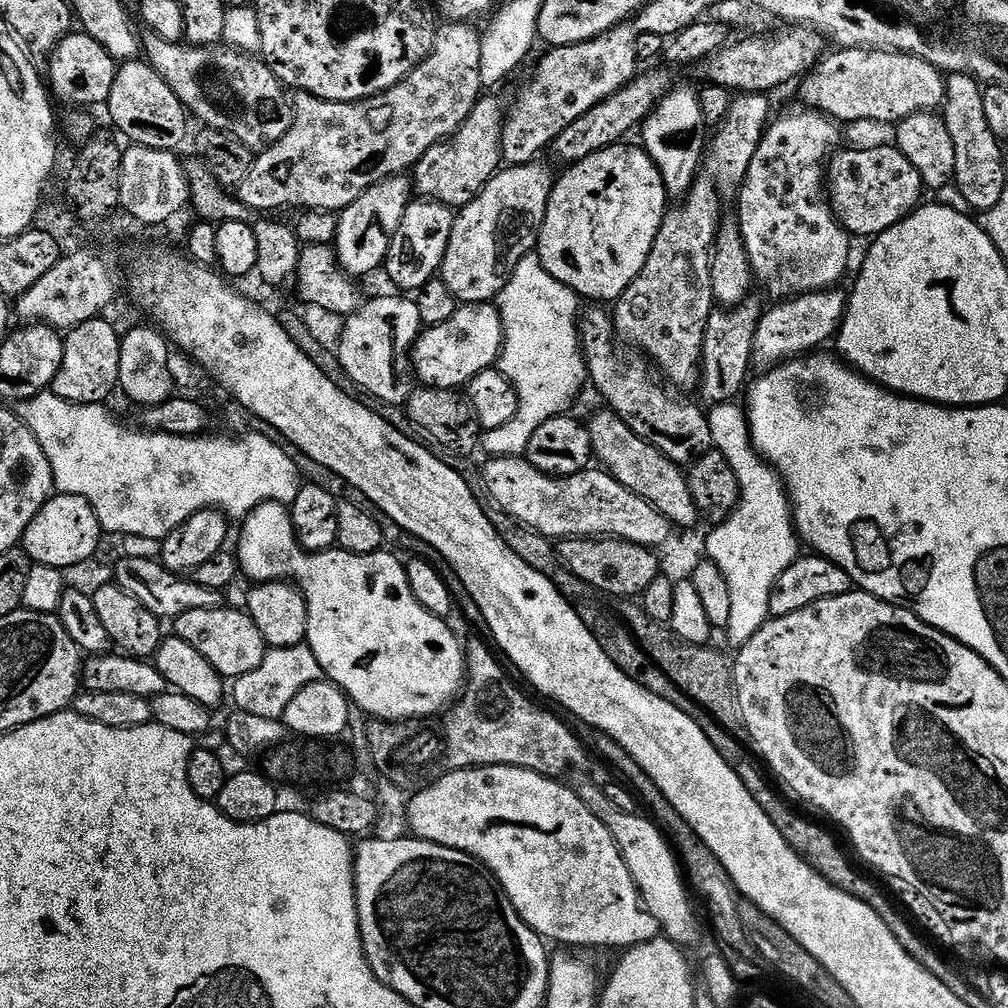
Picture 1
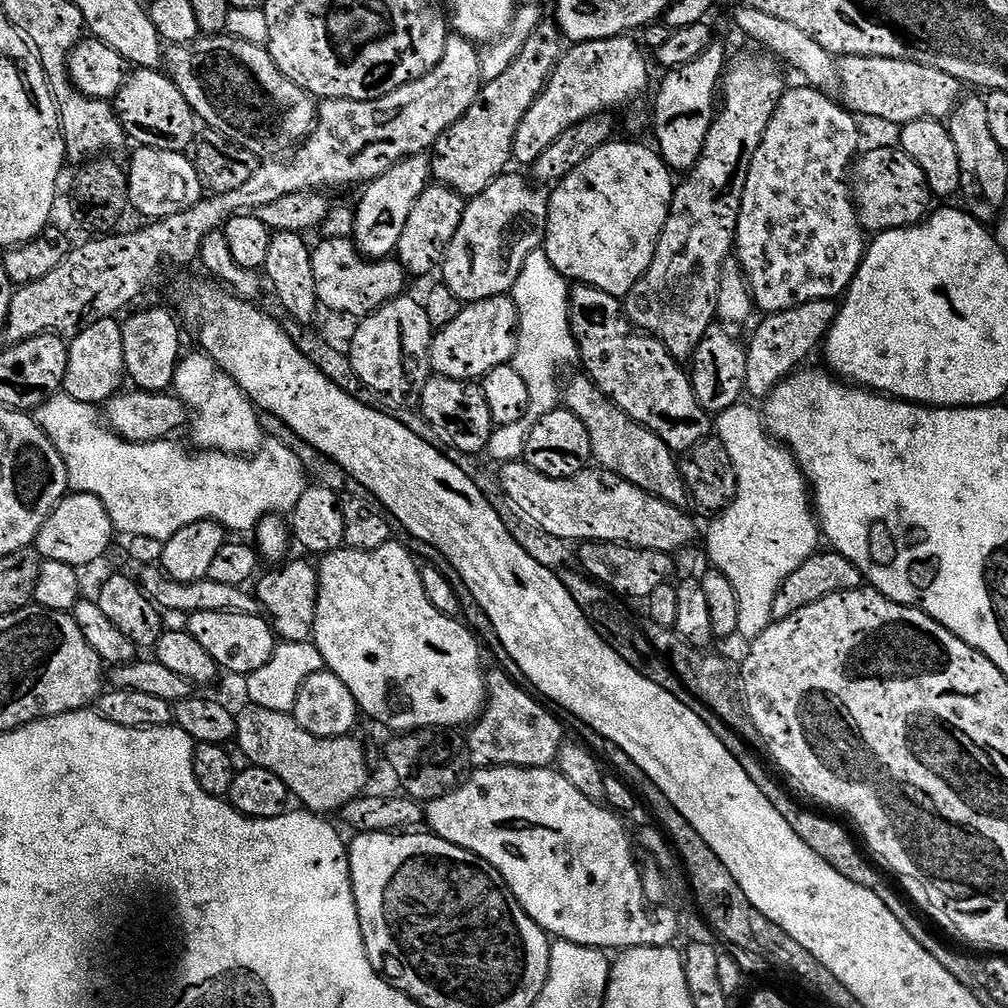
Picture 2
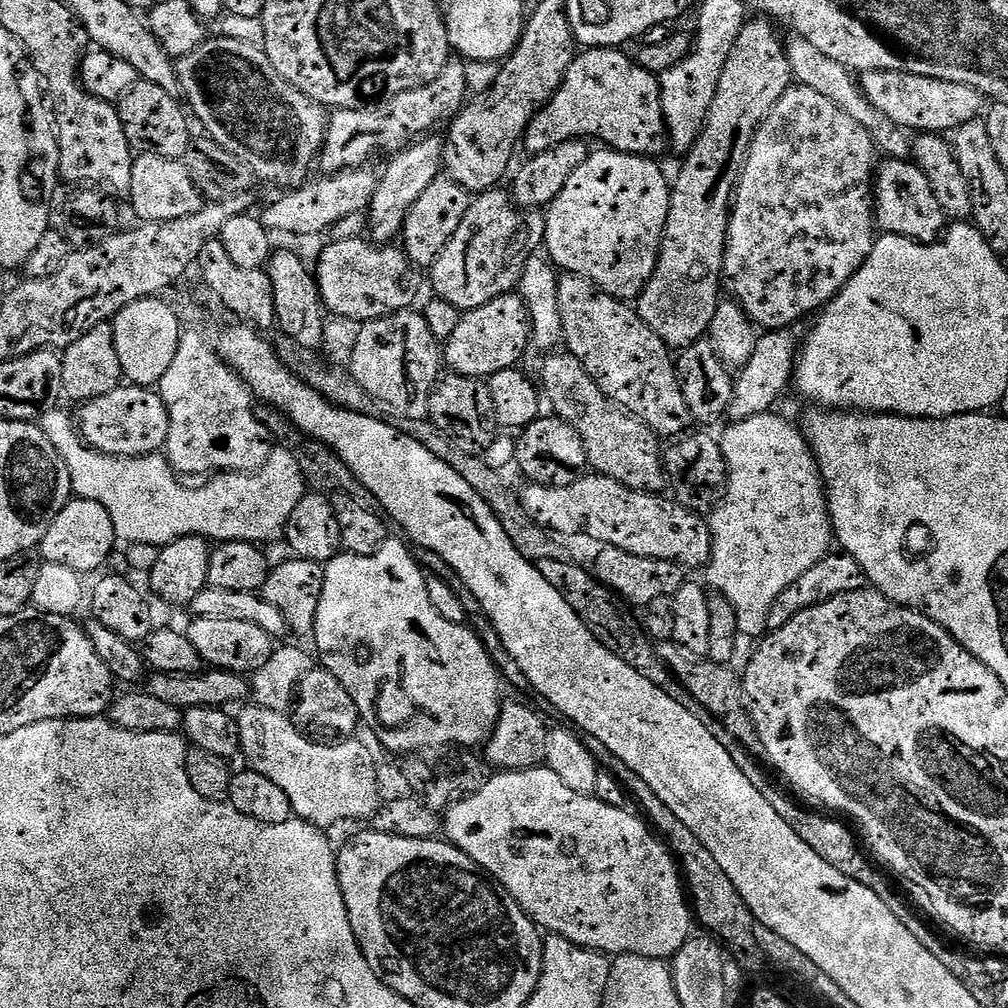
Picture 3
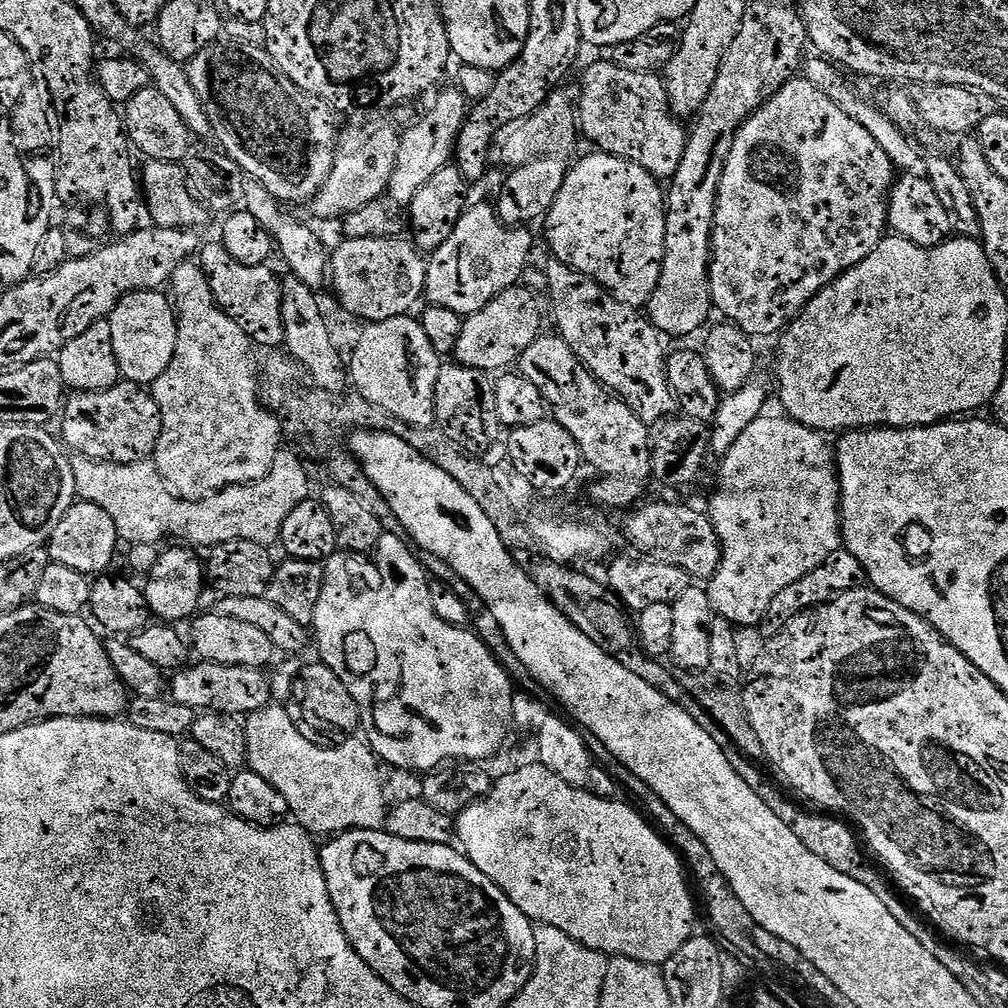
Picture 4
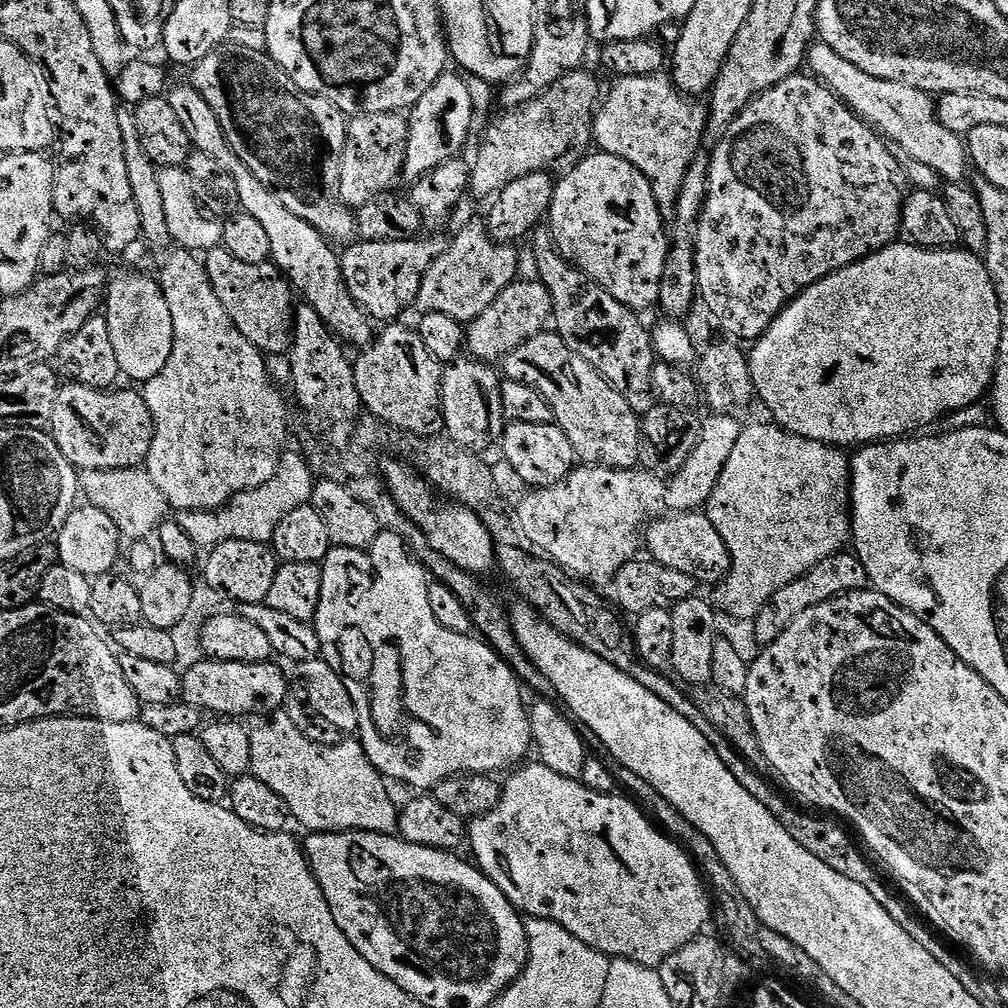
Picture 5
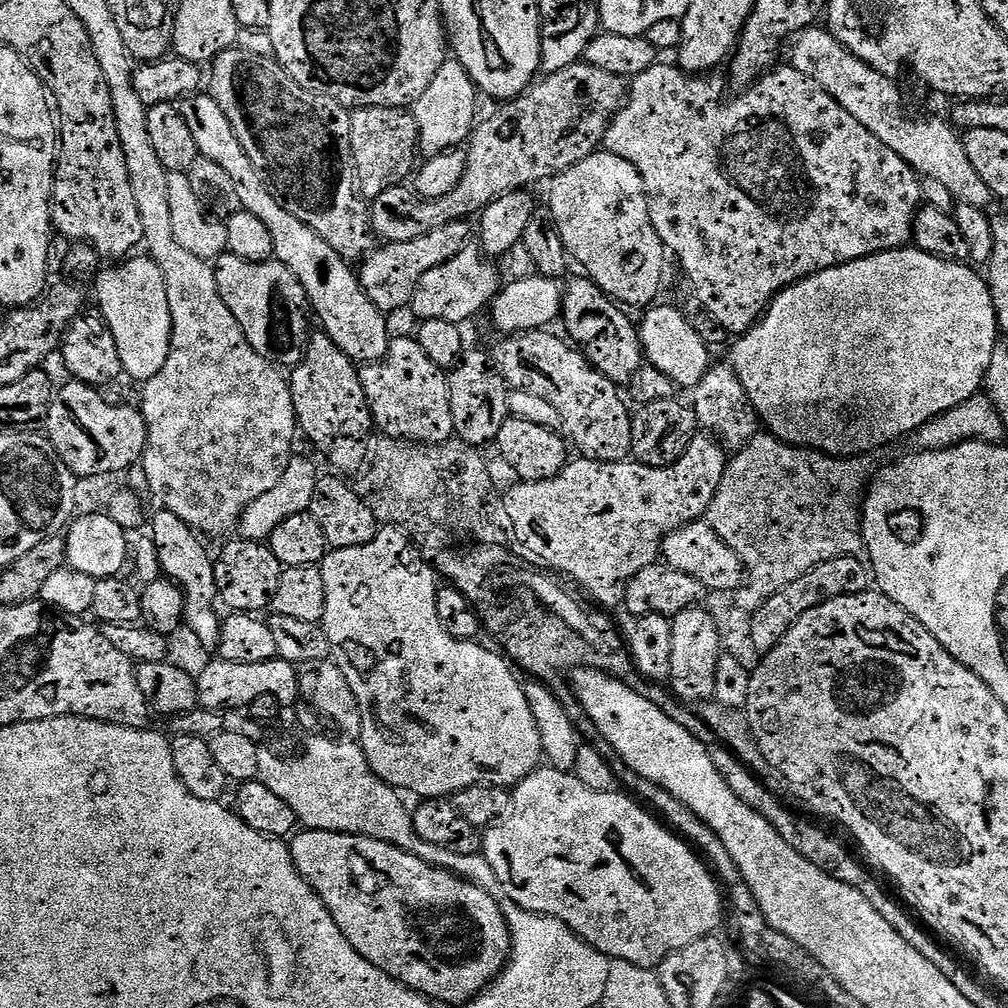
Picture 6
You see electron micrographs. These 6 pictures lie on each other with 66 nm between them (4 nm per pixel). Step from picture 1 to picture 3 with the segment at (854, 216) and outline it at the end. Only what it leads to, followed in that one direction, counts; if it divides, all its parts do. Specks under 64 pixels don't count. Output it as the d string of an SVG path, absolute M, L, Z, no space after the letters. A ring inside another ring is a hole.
M885 159L874 177L874 207L877 229L885 235L908 237L932 244L943 235L948 218L920 167L913 161Z

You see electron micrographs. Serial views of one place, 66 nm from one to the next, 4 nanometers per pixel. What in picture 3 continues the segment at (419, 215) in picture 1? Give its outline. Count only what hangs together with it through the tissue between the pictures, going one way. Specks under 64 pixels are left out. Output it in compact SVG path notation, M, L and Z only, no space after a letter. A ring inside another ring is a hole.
M441 174L426 186L426 191L418 197L418 202L410 206L410 214L406 214L404 231L402 233L402 247L417 269L428 270L445 250L447 243L454 236L454 232L466 217L467 208L471 206L473 197L454 178Z

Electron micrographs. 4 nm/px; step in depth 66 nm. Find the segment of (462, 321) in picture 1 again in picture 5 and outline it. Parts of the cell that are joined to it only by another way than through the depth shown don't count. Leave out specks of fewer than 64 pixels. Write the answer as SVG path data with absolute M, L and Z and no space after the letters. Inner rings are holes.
M517 278L506 286L492 305L474 318L466 328L466 348L477 360L500 362L509 356L522 342L530 342L538 333L545 331L552 320L550 290L539 279Z

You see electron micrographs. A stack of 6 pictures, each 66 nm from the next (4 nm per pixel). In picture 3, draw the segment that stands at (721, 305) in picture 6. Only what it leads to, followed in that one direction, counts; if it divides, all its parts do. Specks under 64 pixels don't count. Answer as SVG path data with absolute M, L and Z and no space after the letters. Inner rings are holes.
M585 47L572 59L560 89L528 123L522 137L525 153L545 152L567 140L597 136L601 145L631 156L660 158L669 147L660 82L619 47ZM793 86L778 98L770 114L756 131L752 145L748 147L748 157L740 170L740 179L736 181L736 191L732 201L732 215L728 217L728 244L724 247L723 287L727 295L740 305L752 324L760 330L788 330L803 316L811 317L819 313L825 304L831 302L846 286L850 278L863 266L872 253L878 239L876 210L874 207L874 177L878 167L878 149L872 136L849 114L844 114L831 100L824 98L817 91L803 86Z

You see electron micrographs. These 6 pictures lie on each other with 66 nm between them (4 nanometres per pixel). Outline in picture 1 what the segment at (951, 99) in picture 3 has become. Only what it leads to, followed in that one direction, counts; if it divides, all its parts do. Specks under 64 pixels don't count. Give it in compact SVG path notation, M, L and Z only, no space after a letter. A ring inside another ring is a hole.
M843 48L837 49L836 53L829 53L804 79L804 83L800 88L801 100L805 105L812 108L817 108L822 112L827 113L832 119L839 123L846 124L846 122L856 122L858 120L876 120L878 122L893 122L899 123L908 116L912 116L916 112L933 111L939 109L946 100L948 95L948 85L946 83L945 75L939 68L933 66L932 63L927 62L926 59L920 59L918 56L909 54L909 52L902 52L893 49L868 49L868 48Z

